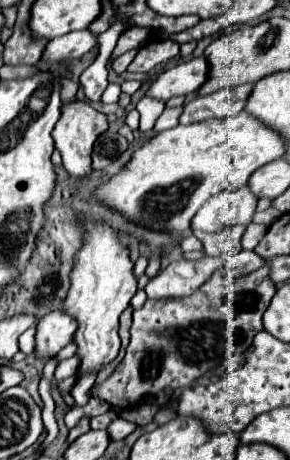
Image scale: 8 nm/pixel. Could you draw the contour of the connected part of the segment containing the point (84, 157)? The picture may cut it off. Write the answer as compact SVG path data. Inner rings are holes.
M72 101L70 105L62 107L62 117L60 117L60 121L56 123L56 127L52 131L52 139L54 139L54 147L62 155L62 167L66 169L66 173L72 181L80 181L80 179L84 179L92 173L92 157L90 157L92 147L94 147L96 139L106 129L108 129L106 115L92 109L88 101Z

